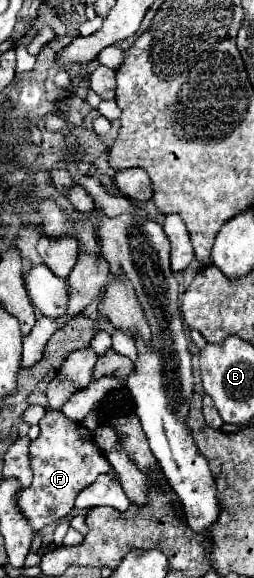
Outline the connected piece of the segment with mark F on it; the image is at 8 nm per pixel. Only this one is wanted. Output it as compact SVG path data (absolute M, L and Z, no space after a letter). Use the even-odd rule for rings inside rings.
M46 408L44 418L38 422L40 436L36 440L30 440L30 466L34 480L30 488L26 488L18 498L20 512L34 530L40 530L68 516L74 508L76 496L86 486L94 484L100 474L108 474L112 480L118 480L118 474L106 460L102 448L94 442L94 430L102 424L102 420L104 412L98 408L92 410L82 422L68 420L60 410Z

